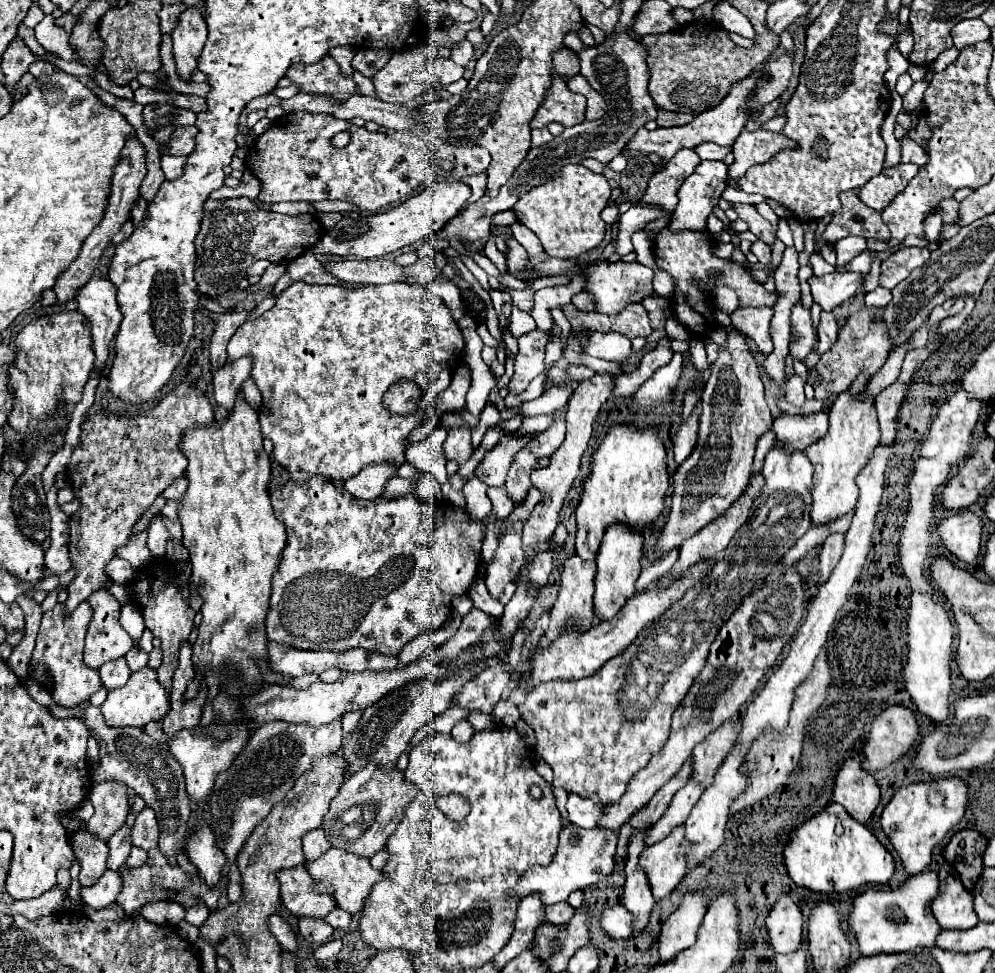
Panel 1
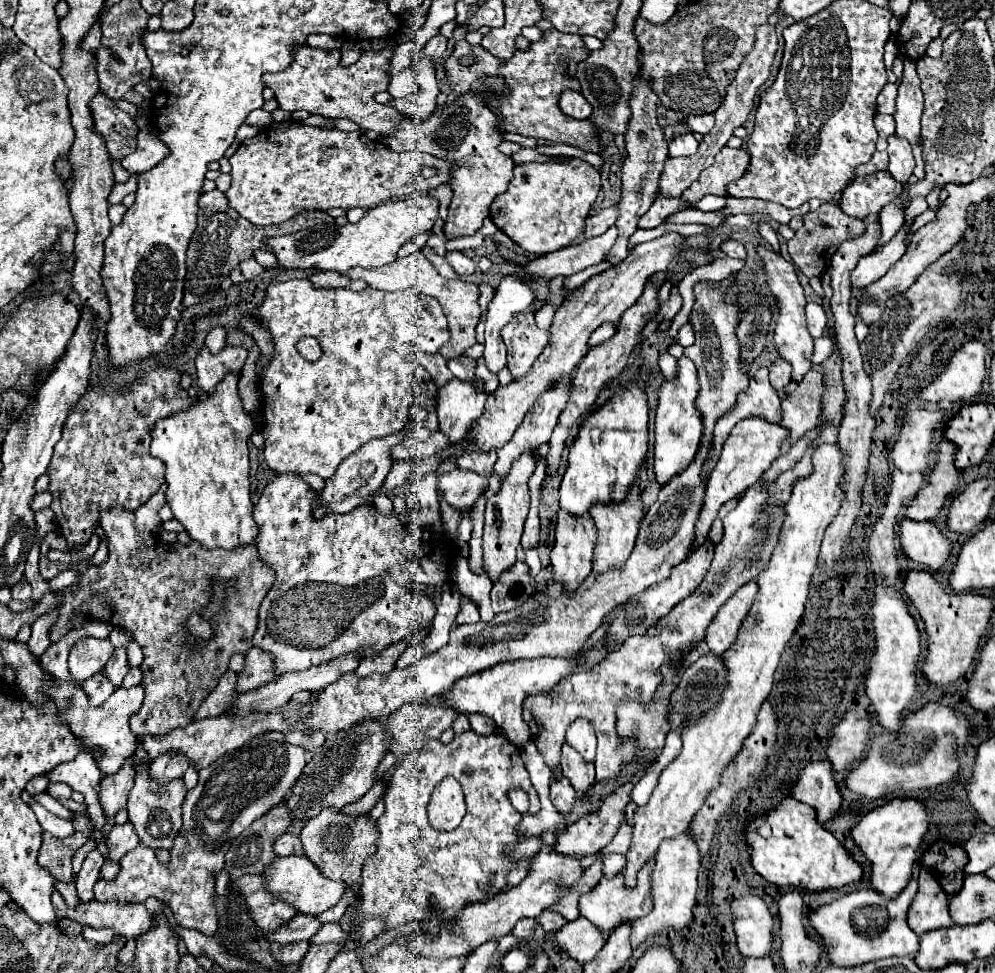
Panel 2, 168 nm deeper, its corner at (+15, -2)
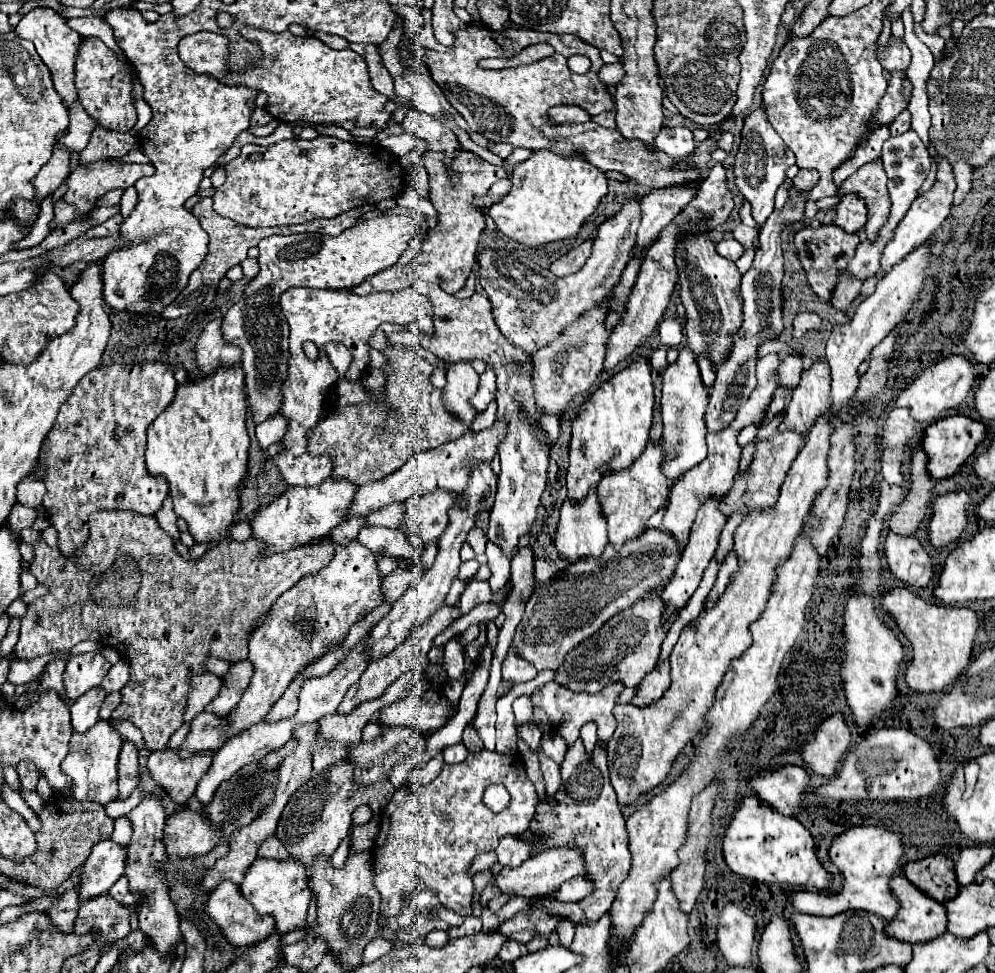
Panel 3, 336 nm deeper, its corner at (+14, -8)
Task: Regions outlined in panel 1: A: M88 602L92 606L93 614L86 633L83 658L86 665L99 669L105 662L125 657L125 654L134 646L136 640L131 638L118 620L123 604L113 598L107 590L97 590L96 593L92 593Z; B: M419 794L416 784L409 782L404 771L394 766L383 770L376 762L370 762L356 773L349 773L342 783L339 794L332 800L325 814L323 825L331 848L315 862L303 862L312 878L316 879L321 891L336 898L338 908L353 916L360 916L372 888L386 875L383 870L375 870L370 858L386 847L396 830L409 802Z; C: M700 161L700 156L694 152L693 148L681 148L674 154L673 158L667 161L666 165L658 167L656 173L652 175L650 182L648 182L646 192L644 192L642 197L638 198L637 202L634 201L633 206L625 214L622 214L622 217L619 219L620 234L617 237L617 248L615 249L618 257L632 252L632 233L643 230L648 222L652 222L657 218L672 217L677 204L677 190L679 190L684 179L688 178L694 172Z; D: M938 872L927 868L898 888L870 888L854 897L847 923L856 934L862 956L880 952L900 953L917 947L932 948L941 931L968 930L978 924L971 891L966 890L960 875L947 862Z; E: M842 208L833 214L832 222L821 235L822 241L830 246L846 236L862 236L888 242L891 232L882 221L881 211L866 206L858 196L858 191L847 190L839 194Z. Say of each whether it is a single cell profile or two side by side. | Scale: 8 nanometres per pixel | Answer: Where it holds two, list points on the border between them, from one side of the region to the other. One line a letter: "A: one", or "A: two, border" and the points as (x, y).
A: one
B: two, border (331, 847), (342, 847), (369, 859)
C: two, border (637, 202), (655, 202), (672, 211)
D: two, border (937, 872), (938, 890), (931, 902), (930, 908), (931, 914), (941, 930)
E: one

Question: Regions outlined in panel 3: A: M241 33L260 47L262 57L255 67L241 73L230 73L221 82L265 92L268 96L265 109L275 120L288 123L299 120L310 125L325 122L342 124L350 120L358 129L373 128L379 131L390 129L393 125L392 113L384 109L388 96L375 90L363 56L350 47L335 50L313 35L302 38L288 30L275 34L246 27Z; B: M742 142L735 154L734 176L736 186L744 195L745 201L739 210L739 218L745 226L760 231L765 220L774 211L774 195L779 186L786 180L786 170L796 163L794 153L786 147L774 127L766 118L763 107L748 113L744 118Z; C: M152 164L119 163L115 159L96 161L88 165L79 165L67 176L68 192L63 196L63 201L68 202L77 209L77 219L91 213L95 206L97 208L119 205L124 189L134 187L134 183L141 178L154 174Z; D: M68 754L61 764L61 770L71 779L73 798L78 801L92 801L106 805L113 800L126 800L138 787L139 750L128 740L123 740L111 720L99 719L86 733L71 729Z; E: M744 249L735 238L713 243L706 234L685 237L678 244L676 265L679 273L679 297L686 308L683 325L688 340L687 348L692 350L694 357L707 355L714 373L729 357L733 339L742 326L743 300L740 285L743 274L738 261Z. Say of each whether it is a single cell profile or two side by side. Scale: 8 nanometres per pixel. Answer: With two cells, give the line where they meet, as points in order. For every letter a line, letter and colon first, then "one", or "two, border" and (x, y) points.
A: one
B: two, border (745, 201), (750, 204), (756, 226)
C: two, border (121, 192), (117, 188), (110, 189), (96, 200), (96, 205)
D: two, border (124, 740), (118, 752), (117, 798)
E: two, border (715, 243), (715, 249), (723, 257), (737, 263)

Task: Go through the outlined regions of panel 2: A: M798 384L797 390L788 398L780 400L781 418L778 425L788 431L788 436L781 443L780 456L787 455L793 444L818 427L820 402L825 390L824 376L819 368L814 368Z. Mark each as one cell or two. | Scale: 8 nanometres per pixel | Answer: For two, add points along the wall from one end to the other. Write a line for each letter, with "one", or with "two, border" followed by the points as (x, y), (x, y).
A: one

